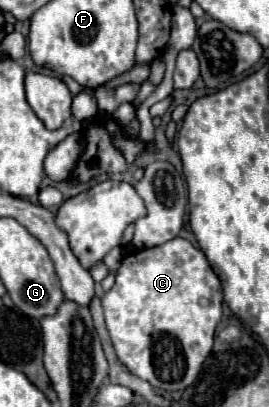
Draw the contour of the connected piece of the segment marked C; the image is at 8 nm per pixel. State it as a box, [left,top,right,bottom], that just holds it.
[101,237,223,391]

